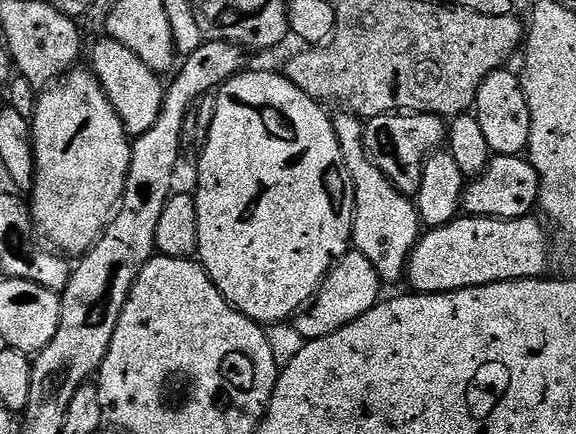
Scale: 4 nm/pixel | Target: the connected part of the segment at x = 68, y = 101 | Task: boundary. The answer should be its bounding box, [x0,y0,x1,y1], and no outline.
[29,71,132,258]

